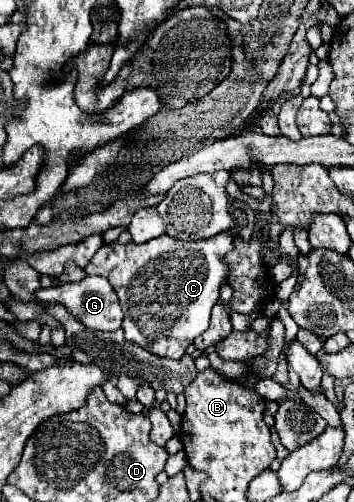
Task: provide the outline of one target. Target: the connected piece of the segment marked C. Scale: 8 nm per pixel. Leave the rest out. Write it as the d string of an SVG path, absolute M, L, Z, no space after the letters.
M229 210L233 228L205 240L177 240L167 234L145 244L107 244L97 250L85 268L86 274L99 274L109 280L123 308L125 338L145 350L181 358L185 348L209 326L211 308L219 300L221 284L229 282L229 264L225 256L235 248L237 214Z

